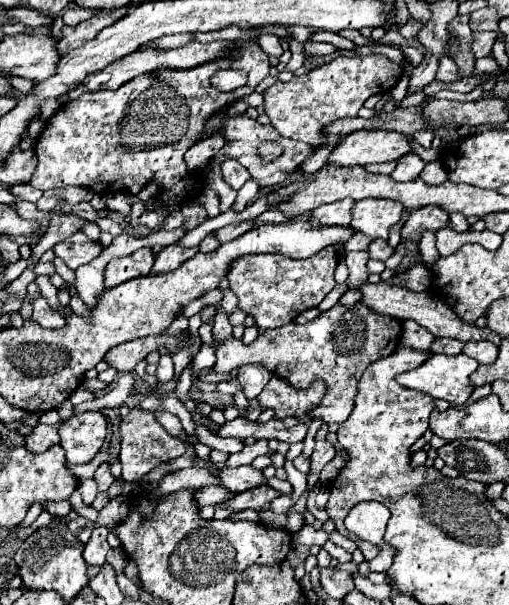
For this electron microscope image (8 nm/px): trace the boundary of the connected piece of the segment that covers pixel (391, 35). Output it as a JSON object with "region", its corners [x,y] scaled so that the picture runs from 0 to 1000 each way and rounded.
{"region":[[[762,50],[752,60],[752,63],[745,68],[737,68],[737,71],[756,74],[776,73],[788,76],[792,83],[800,78],[813,78],[817,81],[825,81],[825,86],[829,89],[837,89],[835,81],[823,71],[819,63],[796,64],[782,53],[782,50]]]}

